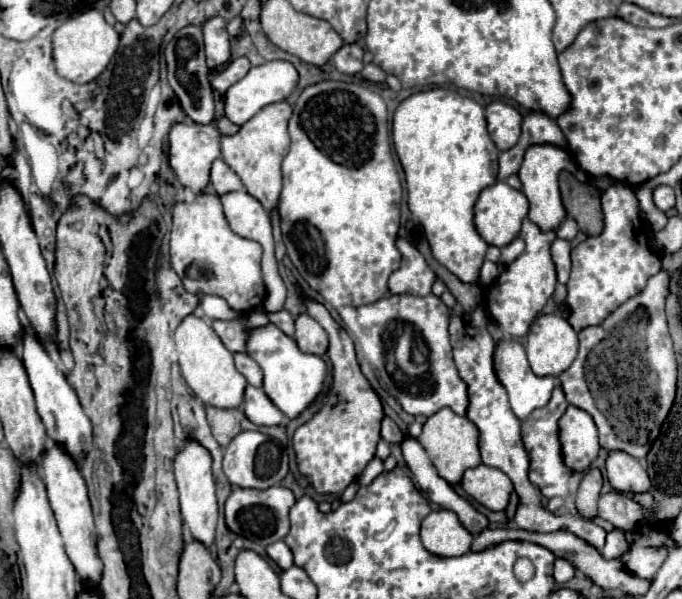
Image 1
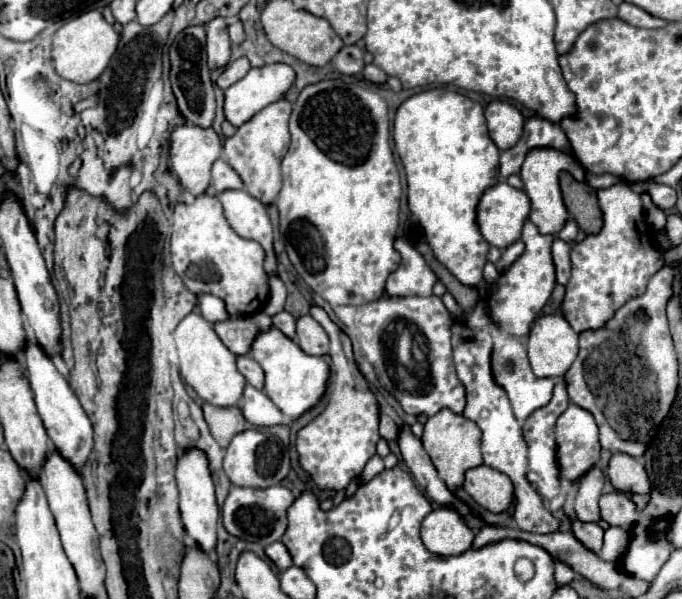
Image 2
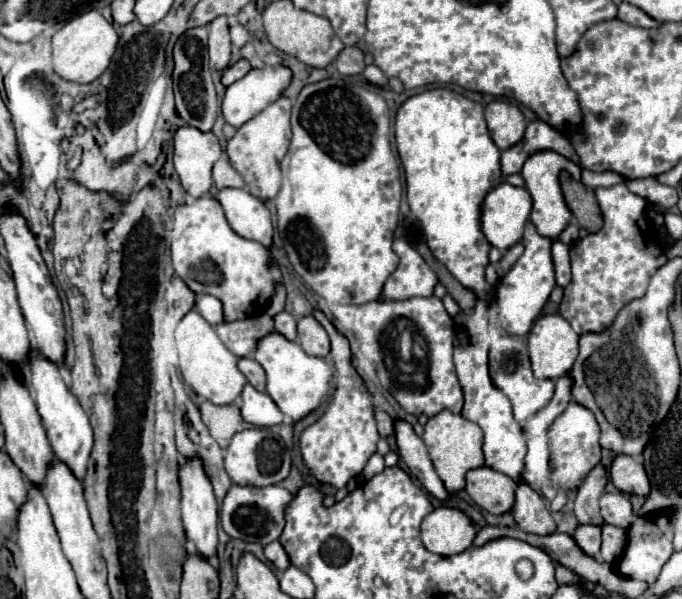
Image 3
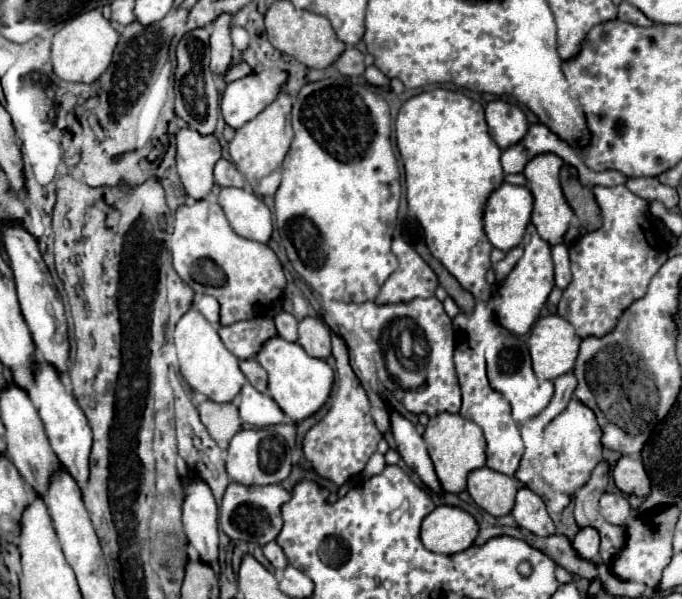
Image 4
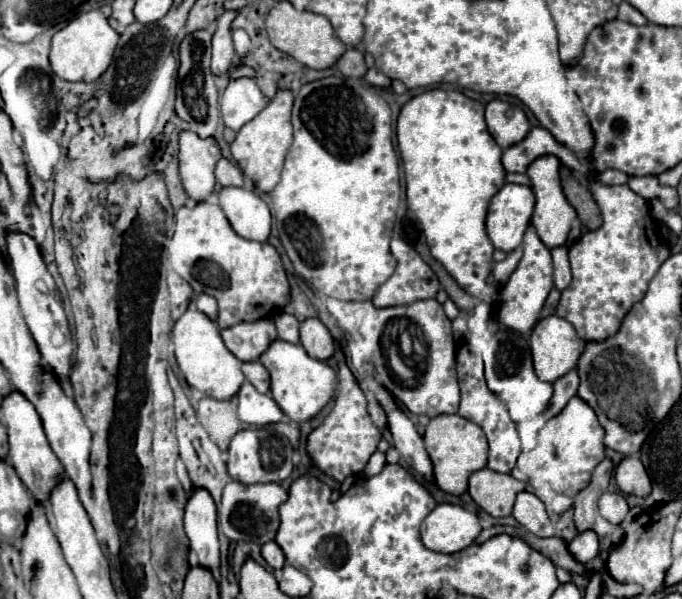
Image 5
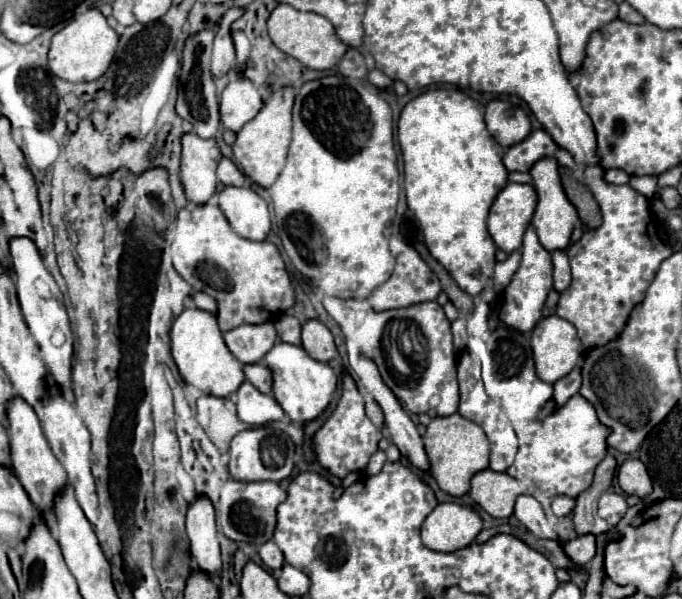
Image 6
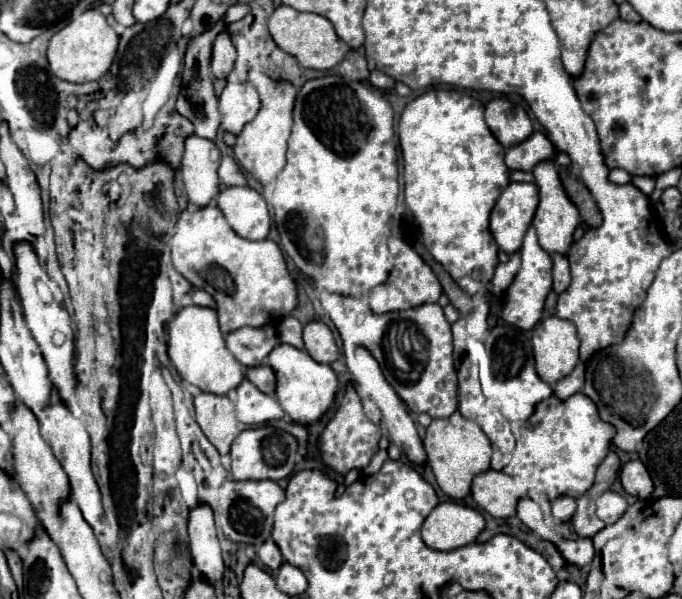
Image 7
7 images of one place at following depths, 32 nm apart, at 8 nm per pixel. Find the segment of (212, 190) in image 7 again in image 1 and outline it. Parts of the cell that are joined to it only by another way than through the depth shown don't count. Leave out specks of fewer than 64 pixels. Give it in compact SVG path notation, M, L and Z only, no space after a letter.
M178 122L170 128L168 134L170 144L170 168L176 172L182 186L190 188L194 194L200 194L210 180L210 166L220 156L220 132L214 128L214 124L184 124Z

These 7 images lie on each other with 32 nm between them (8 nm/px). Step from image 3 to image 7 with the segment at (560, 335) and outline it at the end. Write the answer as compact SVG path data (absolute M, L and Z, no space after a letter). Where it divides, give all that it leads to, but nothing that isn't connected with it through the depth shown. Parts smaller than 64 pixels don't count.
M548 316L532 332L532 350L538 376L554 384L580 362L580 338L576 326L564 318Z

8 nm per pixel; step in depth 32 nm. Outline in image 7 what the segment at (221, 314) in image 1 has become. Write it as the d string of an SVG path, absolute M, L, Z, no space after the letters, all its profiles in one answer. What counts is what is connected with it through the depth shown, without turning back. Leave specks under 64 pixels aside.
M196 290L196 292L192 292L192 300L194 300L194 304L196 306L202 306L202 308L216 308L216 300L212 300L212 296L208 294L208 292L204 292L204 290Z

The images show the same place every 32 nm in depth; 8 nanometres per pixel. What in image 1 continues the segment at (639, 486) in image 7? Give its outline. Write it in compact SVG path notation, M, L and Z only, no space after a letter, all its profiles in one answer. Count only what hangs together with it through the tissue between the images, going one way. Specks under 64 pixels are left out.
M610 452L606 458L606 476L618 492L646 492L650 490L650 478L640 460L626 452Z

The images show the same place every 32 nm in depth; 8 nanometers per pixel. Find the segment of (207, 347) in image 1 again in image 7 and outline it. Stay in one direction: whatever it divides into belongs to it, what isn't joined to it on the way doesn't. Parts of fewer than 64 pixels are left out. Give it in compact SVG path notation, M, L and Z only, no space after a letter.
M186 306L182 308L174 320L170 322L170 348L168 354L176 364L182 380L198 386L202 392L212 392L218 396L226 396L228 392L236 390L244 380L244 366L228 352L224 344L224 334L218 328L216 310L200 308L200 306Z

